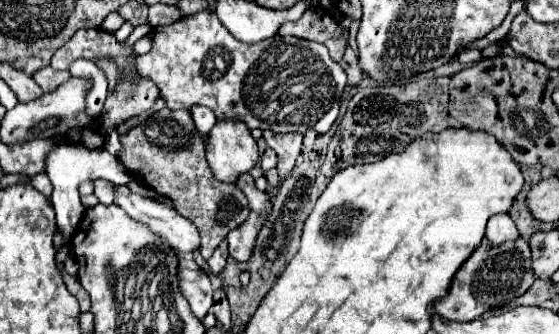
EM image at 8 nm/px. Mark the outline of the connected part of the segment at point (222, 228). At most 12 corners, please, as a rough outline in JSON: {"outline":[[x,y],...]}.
{"outline":[[189,110],[119,136],[133,178],[173,200],[207,260],[249,216],[219,182]]}

